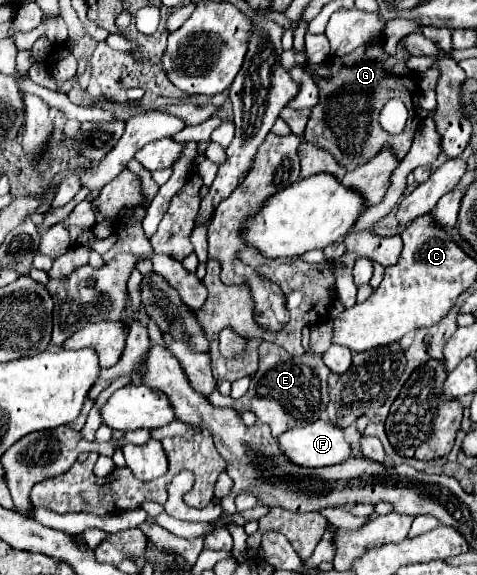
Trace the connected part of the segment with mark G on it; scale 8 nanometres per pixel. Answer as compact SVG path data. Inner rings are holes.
M379 39L357 47L345 57L329 57L325 59L325 63L329 65L329 71L333 75L313 77L315 85L319 87L319 103L311 109L303 139L321 149L327 149L347 171L353 171L359 165L367 163L379 153L383 145L393 145L395 149L399 149L399 157L403 159L411 147L417 125L425 117L435 117L435 109L419 109L421 89L417 85L415 75L411 75L411 71L401 65L403 61L393 55L387 55L383 41ZM389 63L393 65L393 69L387 67ZM391 97L403 99L405 107L409 109L409 123L405 123L405 129L399 135L387 133L379 123L379 113Z

